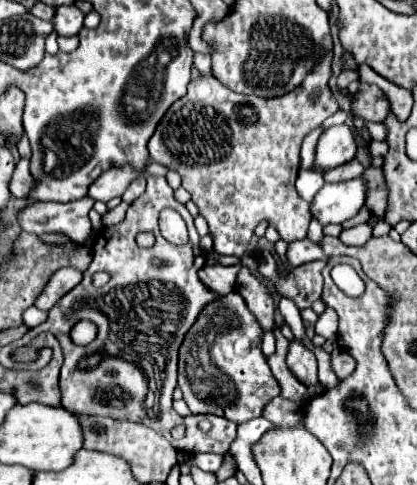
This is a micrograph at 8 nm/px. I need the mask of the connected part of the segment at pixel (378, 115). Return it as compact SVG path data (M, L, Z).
M361 83L361 89L351 103L351 113L355 117L363 117L365 121L381 123L389 111L391 107L389 99L385 99L385 93L377 85Z

